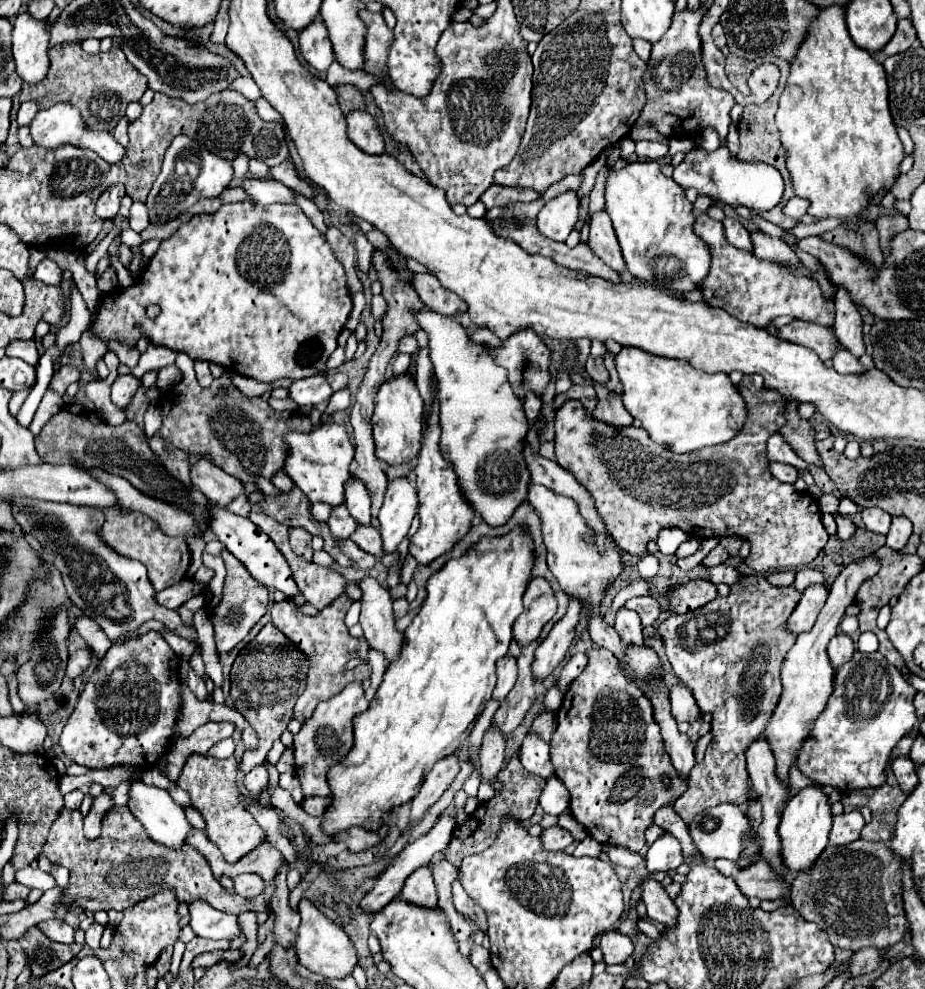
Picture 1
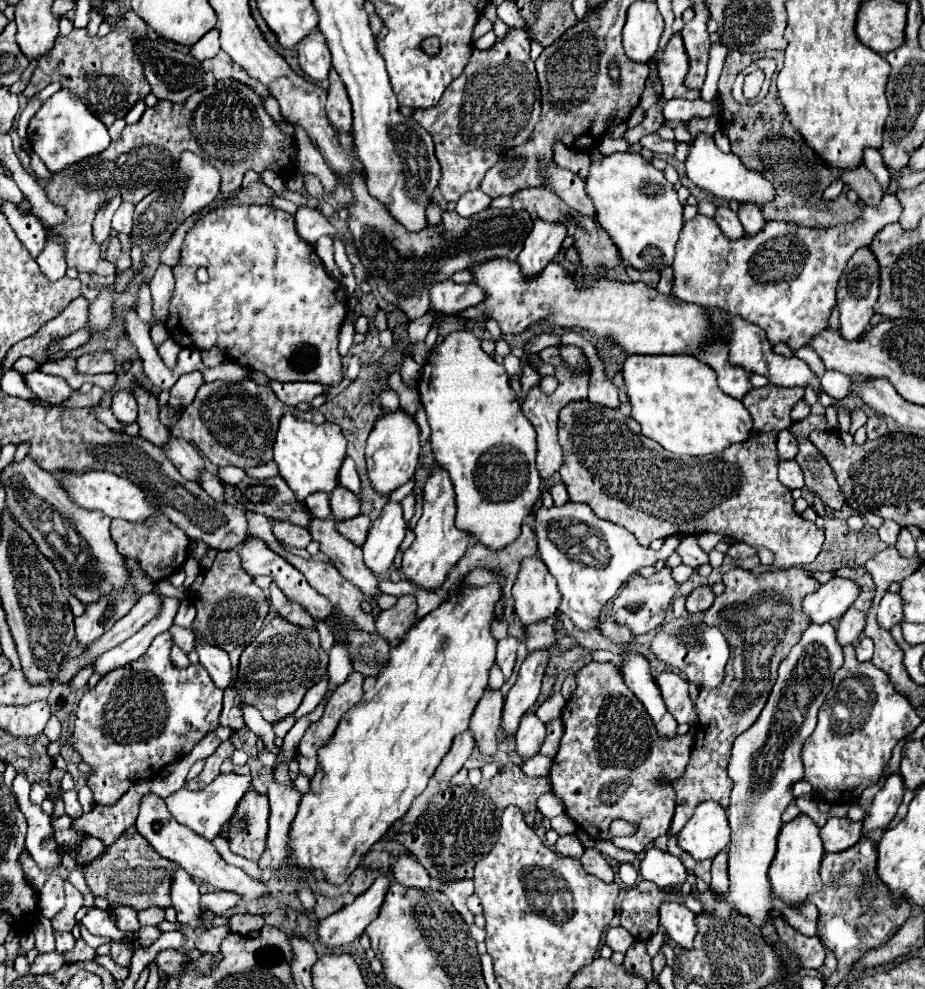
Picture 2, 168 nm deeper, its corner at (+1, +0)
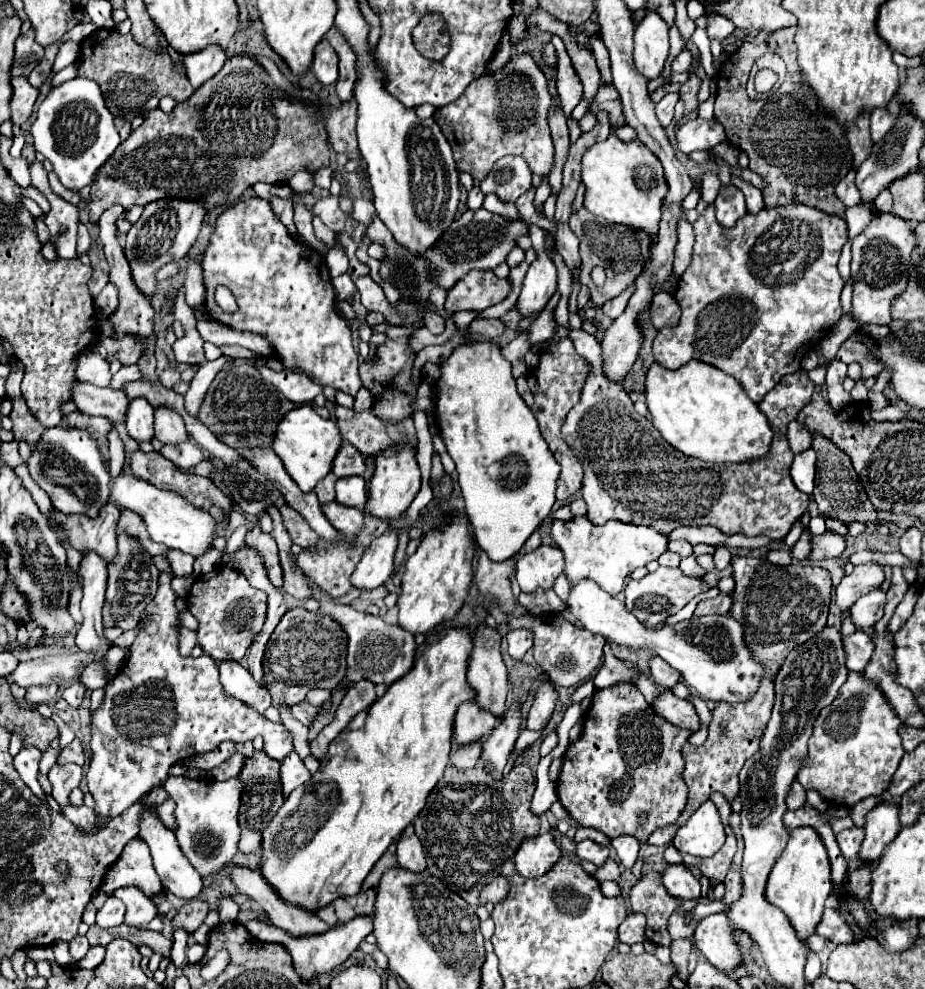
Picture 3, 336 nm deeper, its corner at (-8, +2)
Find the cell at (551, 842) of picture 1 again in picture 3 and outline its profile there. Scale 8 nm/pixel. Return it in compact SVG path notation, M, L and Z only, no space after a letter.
M581 841L581 843L577 843L577 855L581 859L587 859L587 861L595 863L597 867L601 867L609 859L609 849L595 841Z

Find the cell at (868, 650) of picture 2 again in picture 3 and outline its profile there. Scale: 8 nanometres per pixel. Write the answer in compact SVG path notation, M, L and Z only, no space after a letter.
M855 631L853 635L843 635L843 647L845 647L845 667L849 671L863 671L873 655L873 639L865 631Z

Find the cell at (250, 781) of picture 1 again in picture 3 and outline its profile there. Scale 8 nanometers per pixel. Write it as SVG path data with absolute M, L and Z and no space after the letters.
M169 777L165 781L165 791L175 799L175 837L189 859L189 863L197 869L201 877L209 877L225 869L233 855L237 853L239 843L239 799L241 799L241 781L237 777L227 781L213 781L209 777L201 779L185 779L185 777Z

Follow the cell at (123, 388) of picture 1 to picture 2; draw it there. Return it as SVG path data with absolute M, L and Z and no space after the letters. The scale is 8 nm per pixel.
M120 389L114 393L112 397L112 411L116 415L118 421L122 423L132 423L136 421L136 415L138 415L138 407L136 407L136 397L132 391L126 391L126 389Z

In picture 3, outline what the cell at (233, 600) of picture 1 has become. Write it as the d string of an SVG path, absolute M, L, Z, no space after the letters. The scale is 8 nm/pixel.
M217 565L211 573L195 579L187 595L187 609L199 621L199 645L209 657L215 661L241 661L253 637L265 623L267 595L251 587L241 571L233 571L227 565Z

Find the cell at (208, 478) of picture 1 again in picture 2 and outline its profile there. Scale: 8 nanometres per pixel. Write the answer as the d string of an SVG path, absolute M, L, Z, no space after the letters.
M170 437L168 447L164 447L168 459L178 467L178 471L182 473L184 479L188 481L196 481L200 483L200 473L206 467L206 459L200 455L200 451L190 445L184 439L174 439Z

